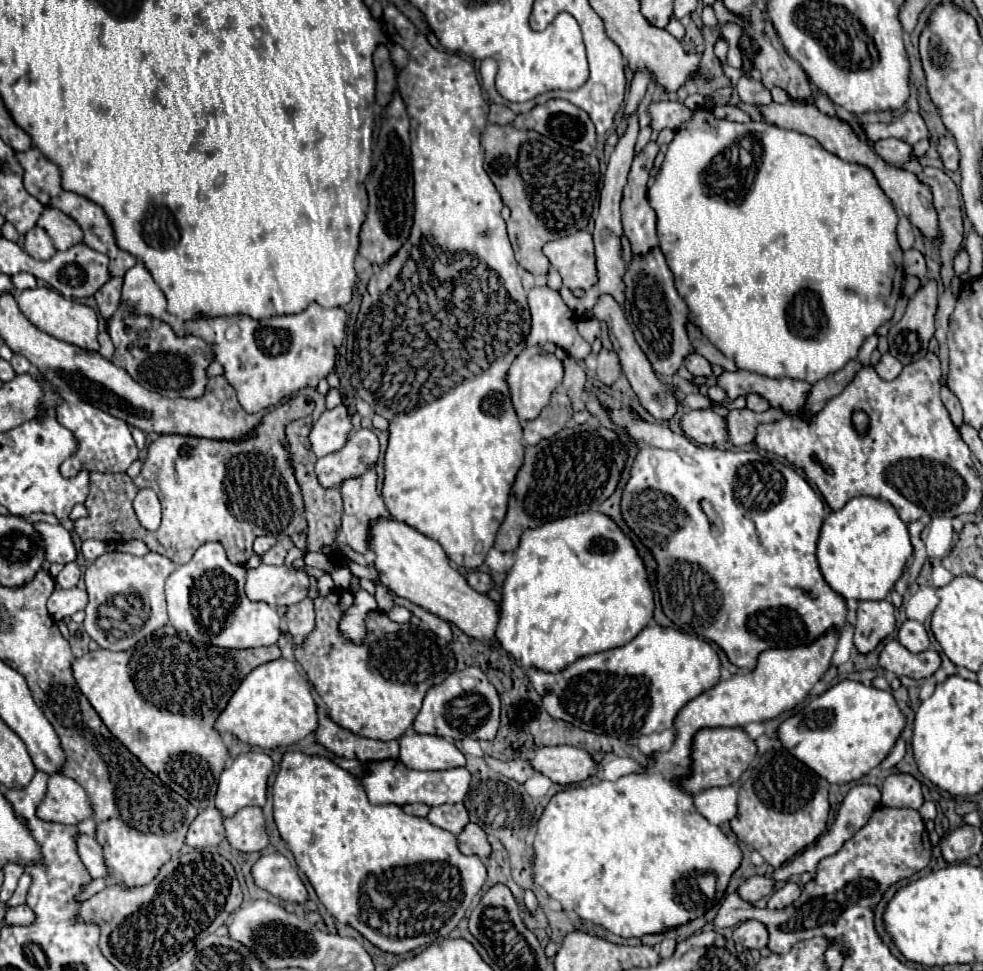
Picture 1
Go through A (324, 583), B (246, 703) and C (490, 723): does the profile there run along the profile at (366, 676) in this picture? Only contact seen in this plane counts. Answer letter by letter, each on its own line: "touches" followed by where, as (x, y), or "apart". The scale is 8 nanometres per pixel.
A: touches (327, 594)
B: touches (306, 676)
C: touches (426, 694)

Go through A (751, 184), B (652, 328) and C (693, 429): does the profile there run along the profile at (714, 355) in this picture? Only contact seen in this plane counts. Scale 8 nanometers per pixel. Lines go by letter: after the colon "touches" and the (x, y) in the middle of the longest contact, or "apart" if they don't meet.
A: touches (714, 344)
B: touches (689, 338)
C: apart

